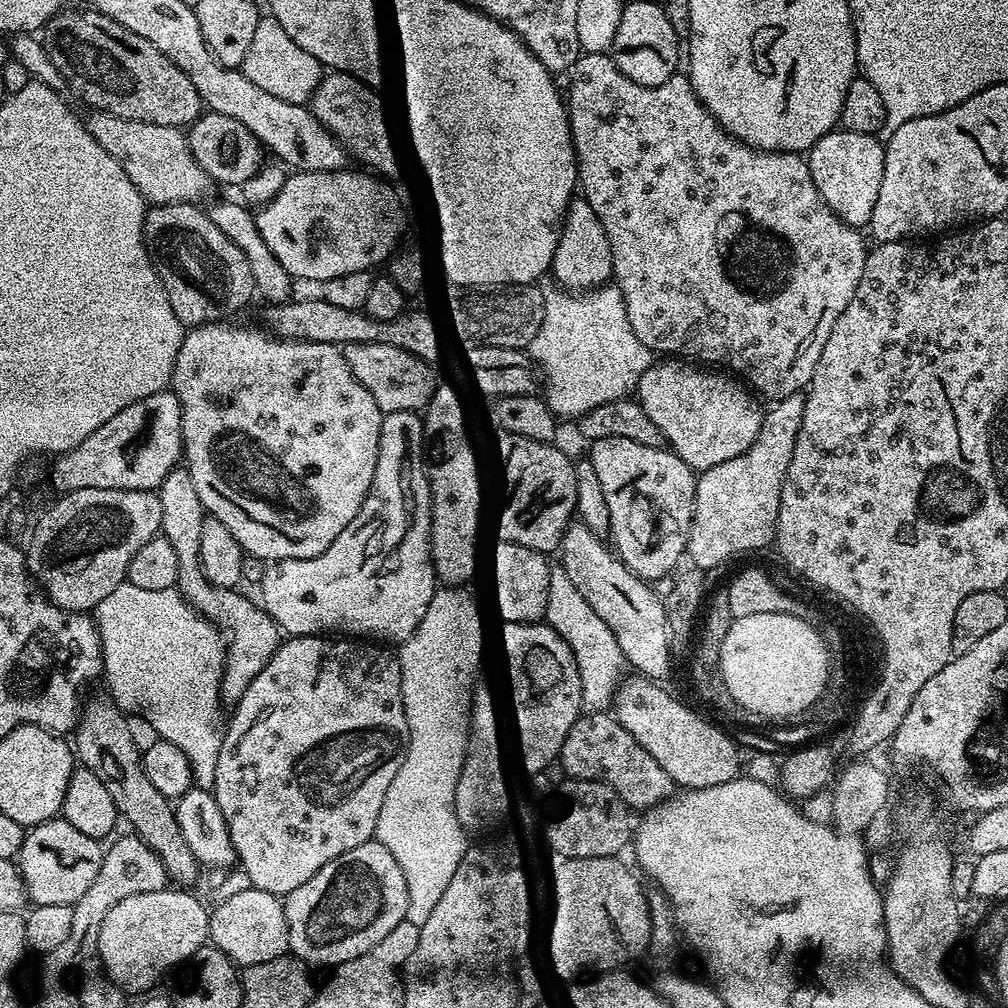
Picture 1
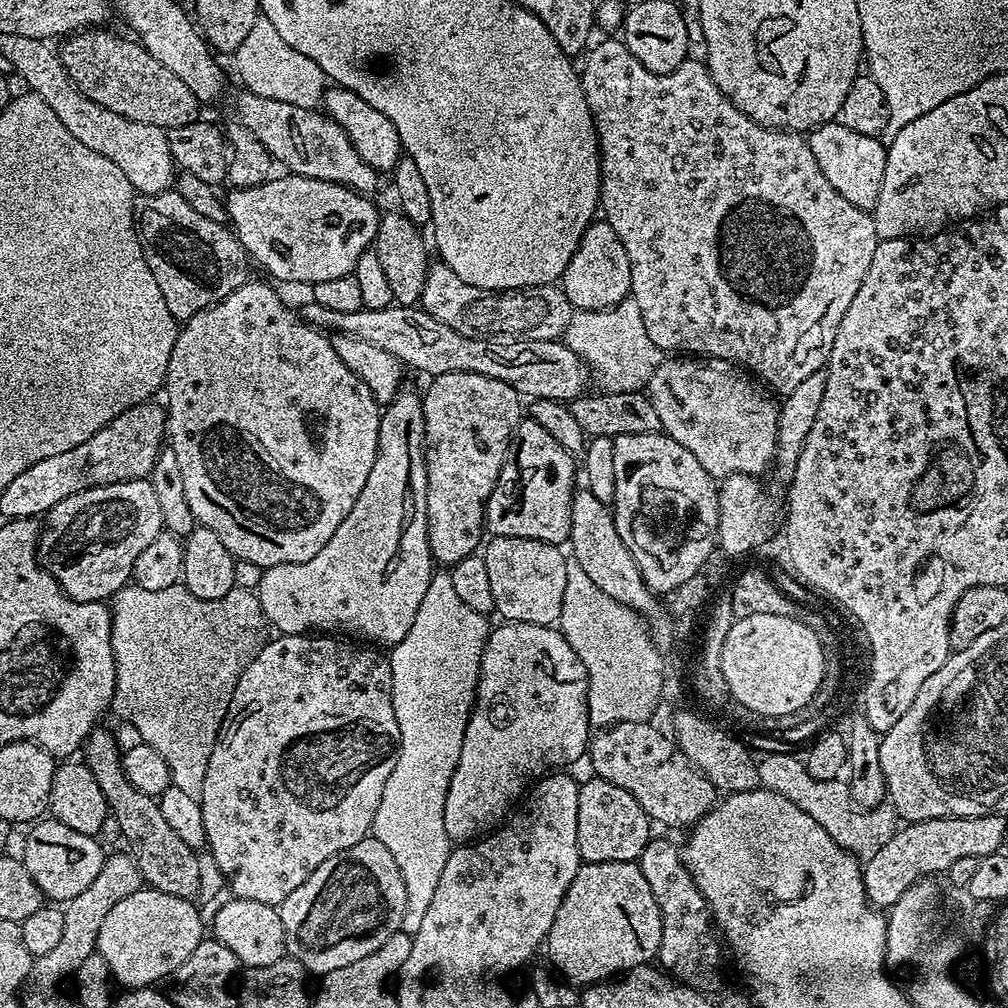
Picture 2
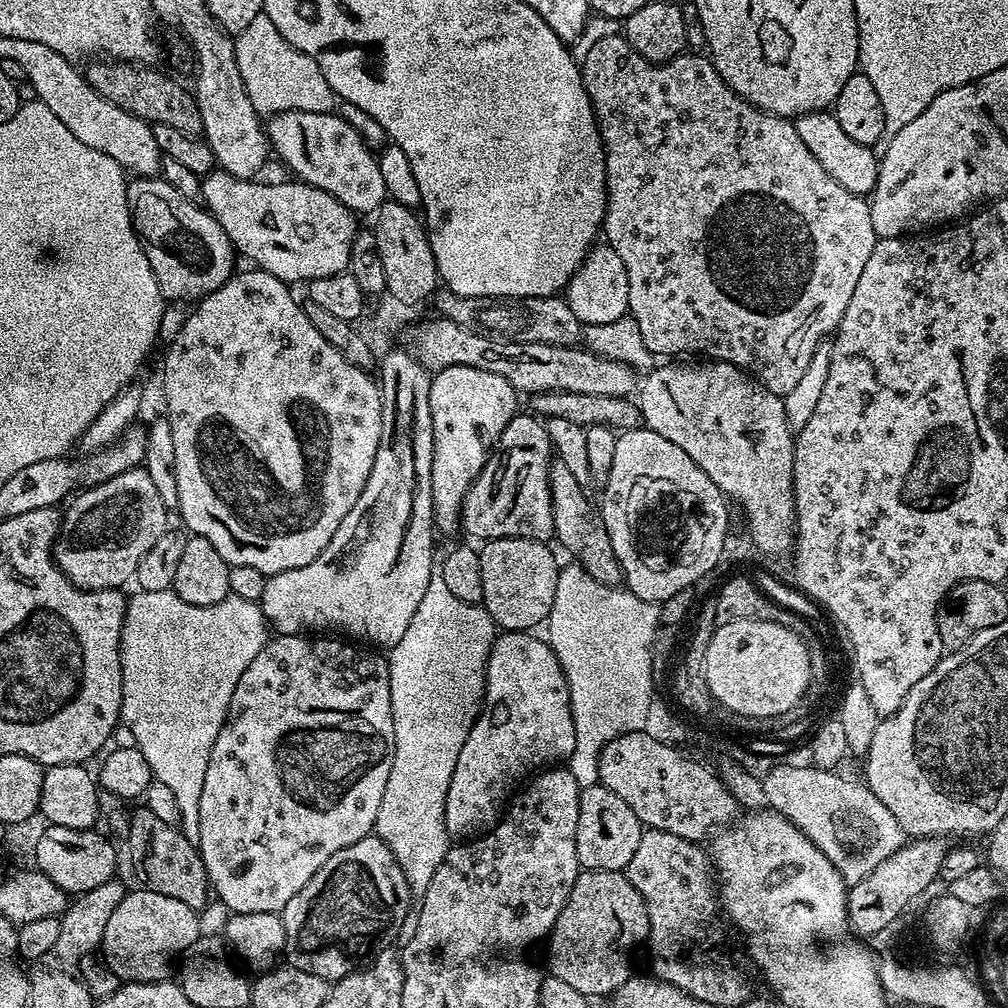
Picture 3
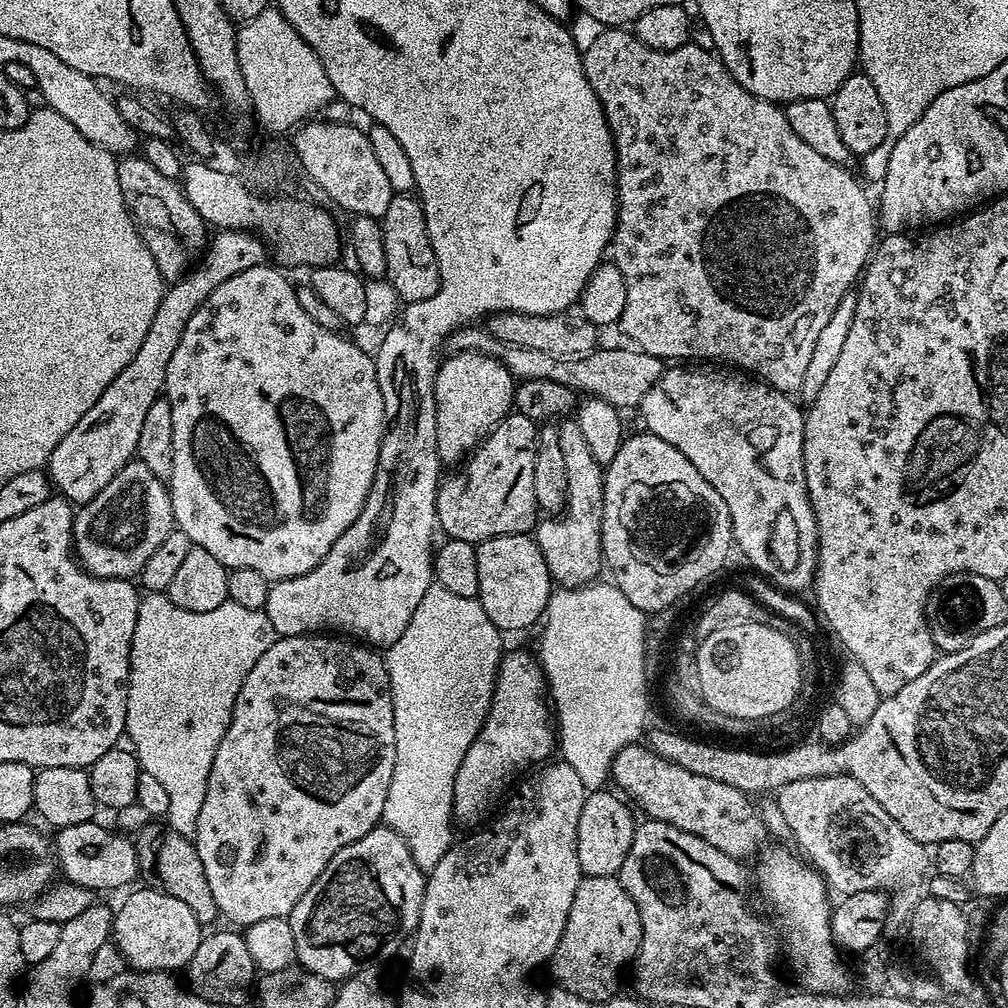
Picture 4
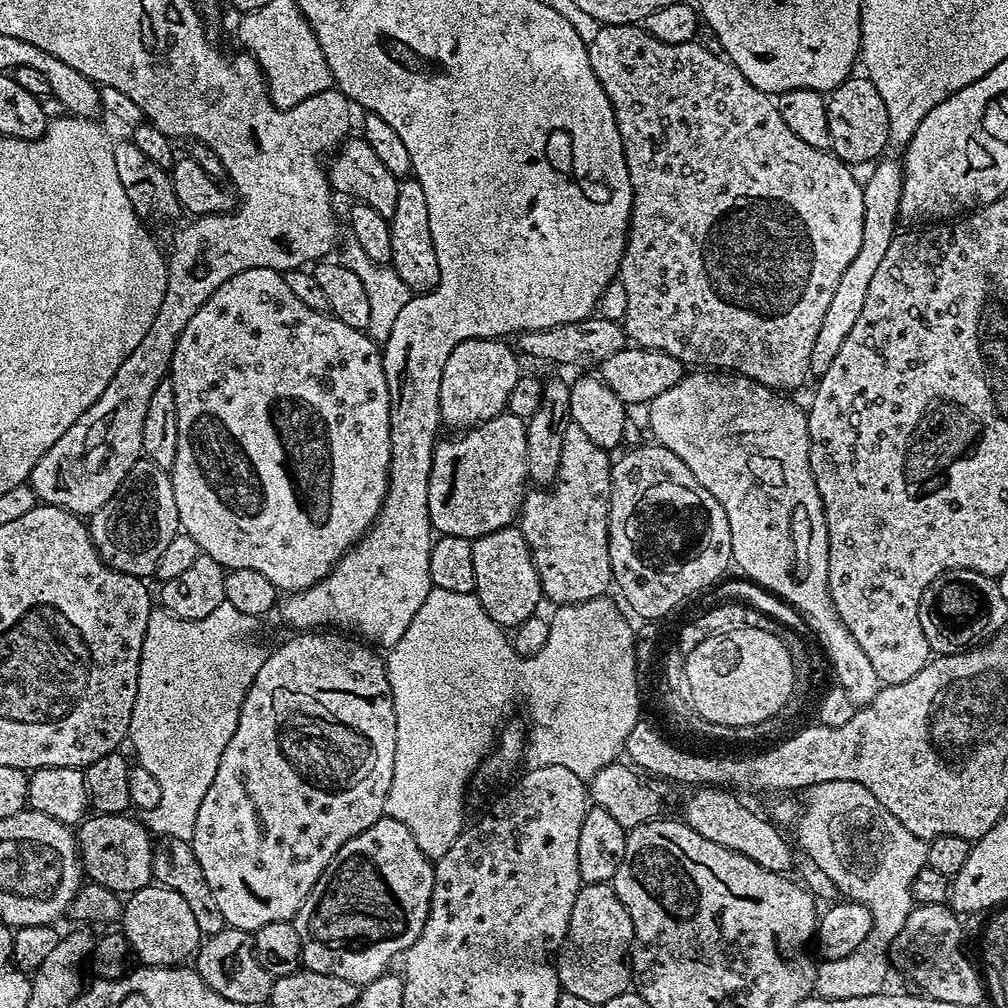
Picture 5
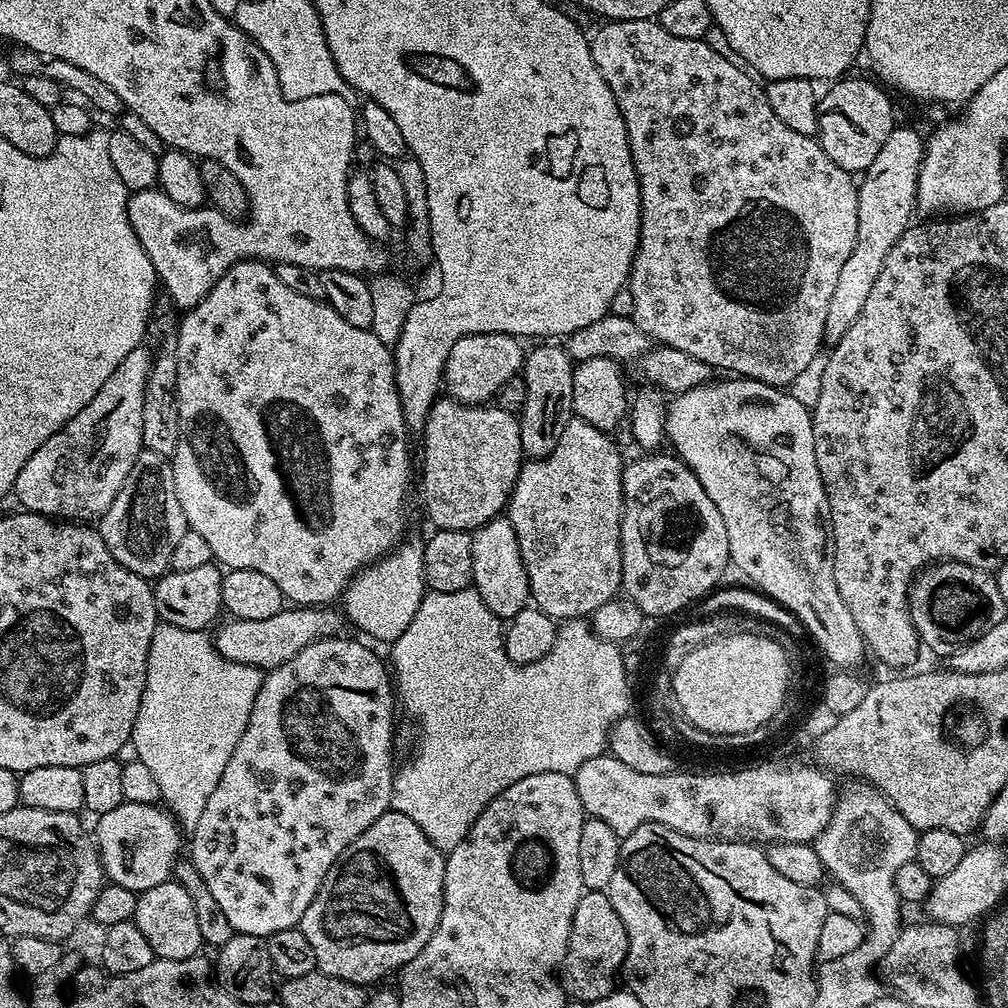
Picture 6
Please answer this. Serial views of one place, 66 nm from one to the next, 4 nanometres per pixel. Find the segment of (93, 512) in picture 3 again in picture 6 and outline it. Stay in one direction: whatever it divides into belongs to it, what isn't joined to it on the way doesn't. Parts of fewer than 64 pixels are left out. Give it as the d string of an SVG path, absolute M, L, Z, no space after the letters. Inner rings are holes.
M141 451L136 468L130 470L122 490L118 490L114 502L110 502L104 515L99 517L98 531L102 542L106 542L106 550L110 550L126 570L152 582L169 571L174 549L182 534L189 530L182 502L178 502L171 459Z

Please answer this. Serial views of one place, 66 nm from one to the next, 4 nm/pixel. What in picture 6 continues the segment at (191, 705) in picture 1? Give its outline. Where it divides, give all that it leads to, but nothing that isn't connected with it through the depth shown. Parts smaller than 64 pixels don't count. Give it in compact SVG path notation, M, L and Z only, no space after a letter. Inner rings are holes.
M163 622L157 623L154 638L150 642L150 654L146 666L146 686L142 690L142 702L138 706L138 718L132 727L131 741L137 747L138 760L149 768L150 774L154 774L155 780L158 781L160 800L166 805L167 811L176 817L185 833L191 834L198 826L198 818L202 818L202 810L206 810L206 798L210 798L210 794L214 794L214 786L218 786L218 778L222 778L222 770L226 770L226 762L230 762L230 754L234 754L234 746L238 746L238 738L242 738L242 734L250 722L250 710L254 704L254 698L258 696L261 679L261 669L224 660L222 654L218 654L213 637L207 631L182 630L178 626L170 626Z

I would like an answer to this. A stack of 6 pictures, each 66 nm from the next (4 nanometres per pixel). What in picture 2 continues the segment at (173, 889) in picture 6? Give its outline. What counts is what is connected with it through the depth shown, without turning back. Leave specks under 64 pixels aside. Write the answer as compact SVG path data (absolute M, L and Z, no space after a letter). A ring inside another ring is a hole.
M141 886L130 898L122 898L106 914L96 939L96 951L106 962L113 981L117 985L125 984L123 987L128 990L167 981L205 939L206 920L194 905L192 900L174 898L174 894L162 894L147 886Z

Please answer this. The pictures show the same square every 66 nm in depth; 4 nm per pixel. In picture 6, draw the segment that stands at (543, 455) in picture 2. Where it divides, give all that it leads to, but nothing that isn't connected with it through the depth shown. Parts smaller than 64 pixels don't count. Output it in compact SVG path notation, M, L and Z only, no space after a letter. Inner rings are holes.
M440 398L432 405L422 435L424 473L420 476L420 488L424 491L424 512L433 529L471 533L507 509L524 456L520 422L515 415L499 406L469 406L451 398Z

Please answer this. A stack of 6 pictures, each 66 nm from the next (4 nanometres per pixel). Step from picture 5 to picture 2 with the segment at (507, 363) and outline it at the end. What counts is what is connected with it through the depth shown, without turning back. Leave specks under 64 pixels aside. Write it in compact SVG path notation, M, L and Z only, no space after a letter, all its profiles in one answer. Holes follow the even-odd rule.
M469 372L433 376L429 384L432 385L422 392L428 545L437 565L451 566L462 558L473 555L481 547L480 532L482 536L484 504L496 484L504 459L508 457L516 426L522 419L522 397L519 392L506 386L506 382L498 382L498 378L486 378L482 374Z

